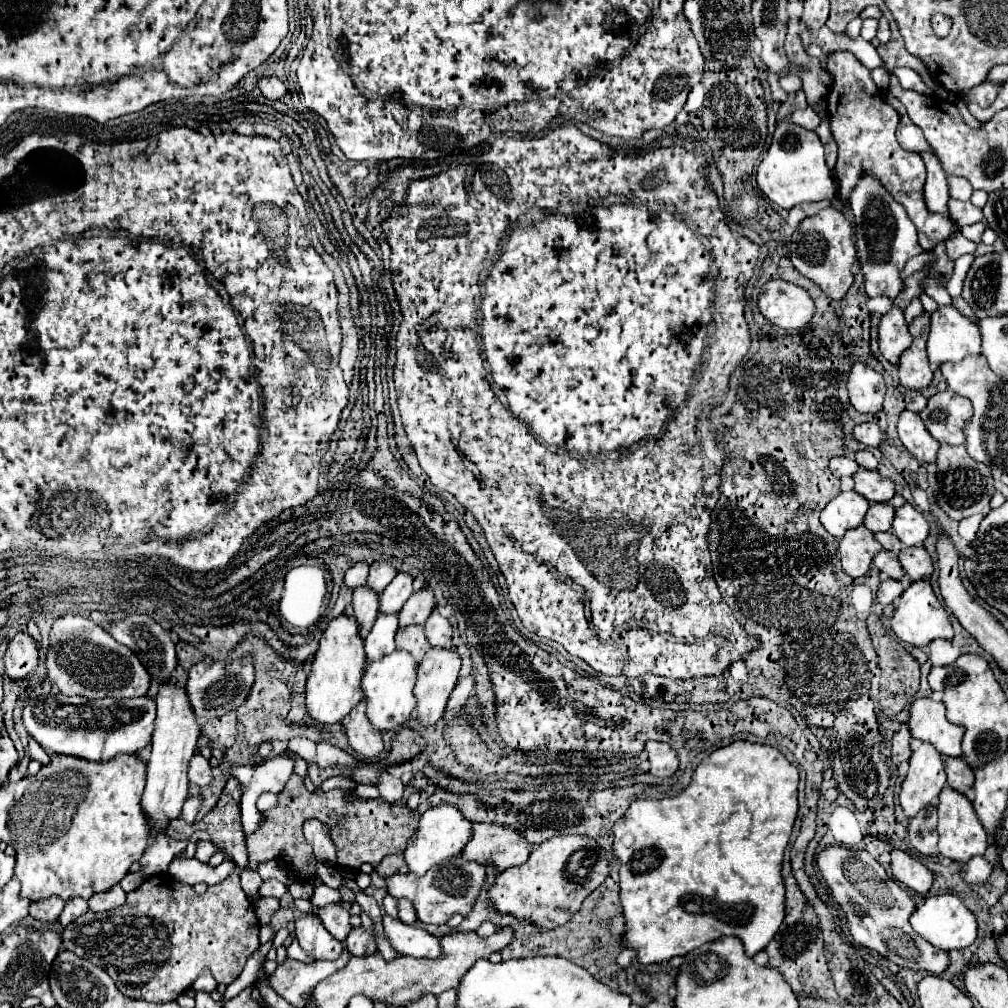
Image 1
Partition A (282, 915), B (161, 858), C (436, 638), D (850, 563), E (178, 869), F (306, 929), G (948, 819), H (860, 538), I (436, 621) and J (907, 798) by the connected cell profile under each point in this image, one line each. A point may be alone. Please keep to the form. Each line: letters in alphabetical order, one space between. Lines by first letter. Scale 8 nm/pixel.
A
B
C I
D H
E
F
G
J

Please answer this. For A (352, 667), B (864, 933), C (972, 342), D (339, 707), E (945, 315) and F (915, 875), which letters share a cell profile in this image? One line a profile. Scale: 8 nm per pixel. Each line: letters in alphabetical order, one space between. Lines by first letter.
A D
B
C E
F

